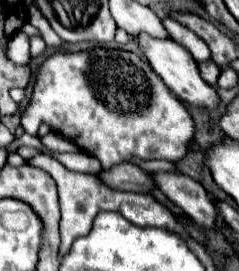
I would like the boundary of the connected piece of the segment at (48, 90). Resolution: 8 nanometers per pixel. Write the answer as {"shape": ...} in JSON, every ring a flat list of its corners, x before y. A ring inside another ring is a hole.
{"shape":[[95,48,89,52,65,54,57,52,47,58,37,76,37,84,33,88,33,98,27,110,21,116,21,126,27,134,37,136,41,124,47,124,53,132,59,132,73,140,79,148,93,154,101,166,107,170,113,164,127,162,131,156,143,160,169,160,177,162,185,156,187,146,193,138,195,124,177,96,169,92,169,88,161,82,161,78,153,72,153,68,139,54,125,50,107,50]]}

